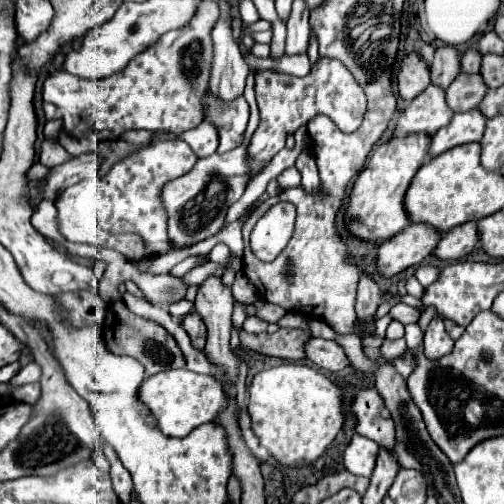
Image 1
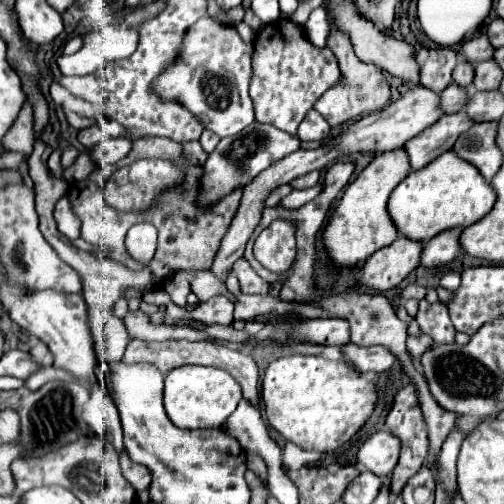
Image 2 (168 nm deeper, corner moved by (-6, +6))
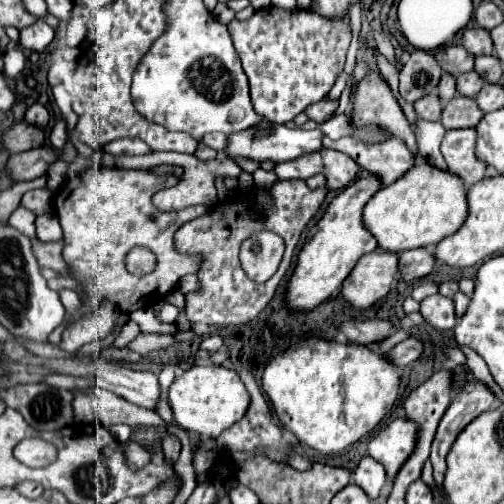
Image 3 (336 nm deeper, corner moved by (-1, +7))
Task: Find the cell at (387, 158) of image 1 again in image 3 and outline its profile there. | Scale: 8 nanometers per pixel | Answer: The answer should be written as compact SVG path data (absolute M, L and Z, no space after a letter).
M365 174L357 180L353 180L349 186L345 186L333 202L327 206L321 220L315 224L313 236L299 252L299 262L295 266L295 272L289 280L289 292L287 292L287 304L293 310L311 310L325 302L329 296L333 296L341 282L347 278L347 274L353 270L357 260L363 254L375 252L379 248L375 236L365 228L363 222L363 208L379 192L379 176Z

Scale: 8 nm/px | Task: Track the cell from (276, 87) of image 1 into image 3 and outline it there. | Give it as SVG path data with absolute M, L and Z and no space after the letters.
M263 8L257 10L249 20L229 22L229 32L235 44L235 50L243 62L243 70L249 78L251 88L251 102L255 112L275 124L287 124L291 122L299 112L303 112L309 104L319 102L323 96L329 94L329 90L335 84L337 74L343 70L345 54L351 42L351 28L347 28L343 22L335 22L329 18L323 18L309 10L283 10L283 8Z

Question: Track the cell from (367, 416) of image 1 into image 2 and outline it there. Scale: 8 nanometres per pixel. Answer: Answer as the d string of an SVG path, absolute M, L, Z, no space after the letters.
M406 385L404 389L398 391L398 395L394 399L394 405L392 405L392 411L386 417L386 427L396 437L400 437L400 441L402 441L400 461L398 461L394 473L392 473L390 483L388 483L392 497L398 497L400 495L400 489L404 489L404 485L408 483L408 479L418 473L418 469L424 465L426 455L428 455L428 429L426 429L428 425L424 425L424 415L422 415L422 409L420 409L420 403L418 403L414 385Z

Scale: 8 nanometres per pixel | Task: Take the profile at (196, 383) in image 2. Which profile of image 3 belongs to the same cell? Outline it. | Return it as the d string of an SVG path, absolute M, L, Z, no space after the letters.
M195 364L173 380L169 388L169 406L181 428L197 432L201 438L217 438L223 430L243 418L249 406L249 394L233 370L215 364Z

